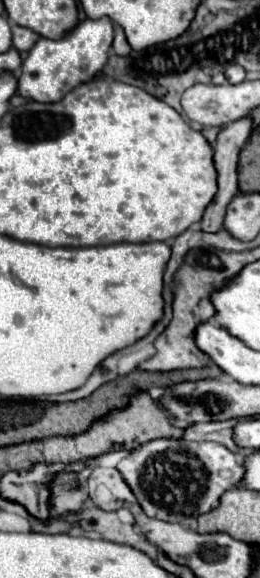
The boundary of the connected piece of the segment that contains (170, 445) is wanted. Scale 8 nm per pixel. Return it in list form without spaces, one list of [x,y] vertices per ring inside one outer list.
[[[173,438],[153,440],[133,450],[117,464],[117,468],[123,474],[125,482],[131,486],[145,514],[149,518],[165,522],[185,522],[187,518],[199,518],[201,514],[207,514],[207,510],[219,506],[219,498],[223,496],[223,492],[239,486],[243,480],[243,462],[237,458],[237,454],[215,442],[185,442]]]

